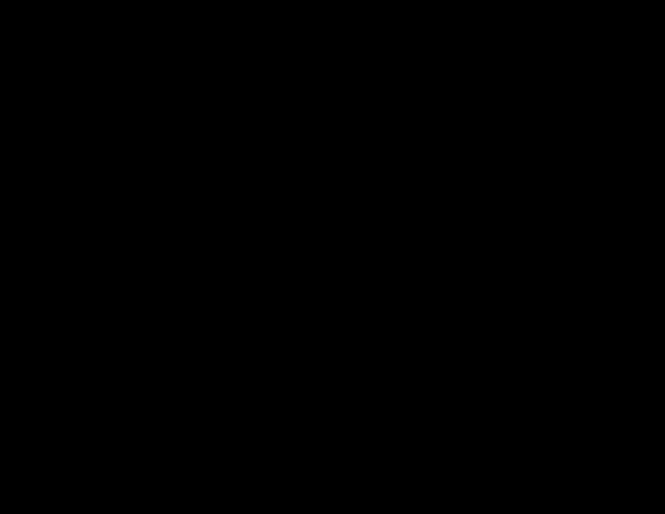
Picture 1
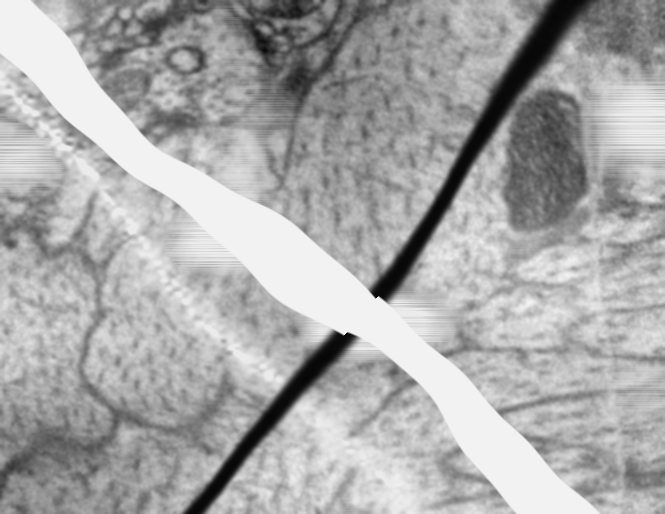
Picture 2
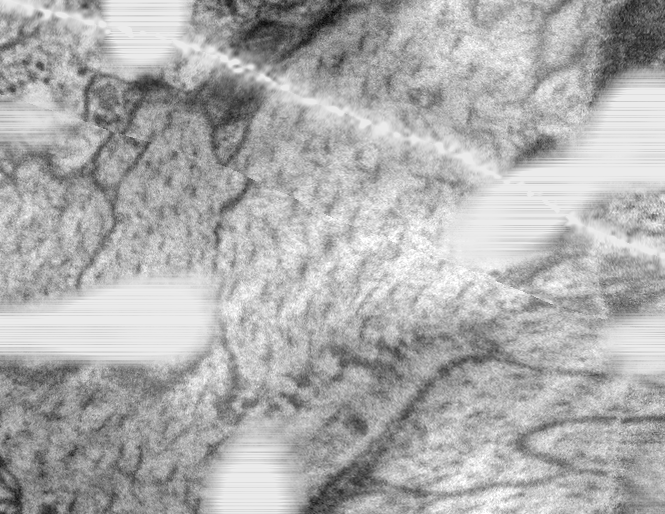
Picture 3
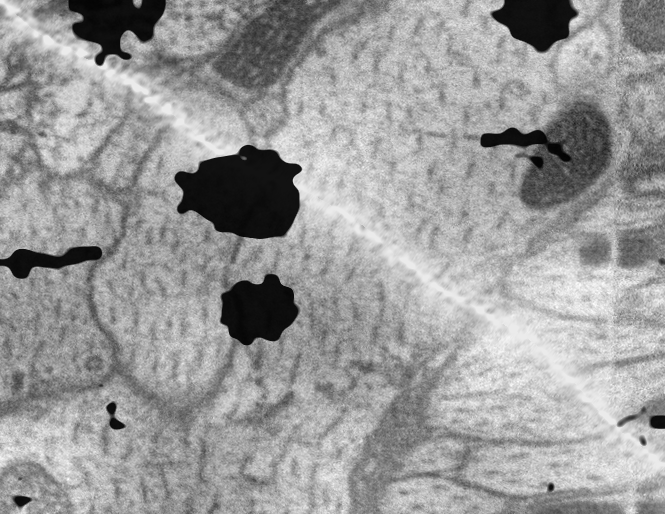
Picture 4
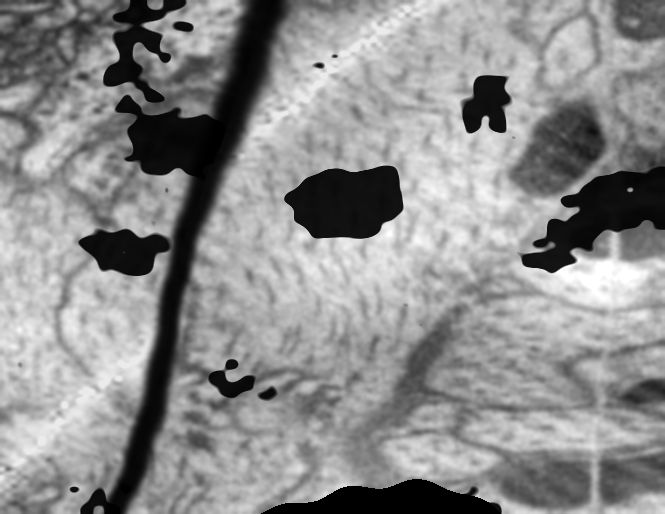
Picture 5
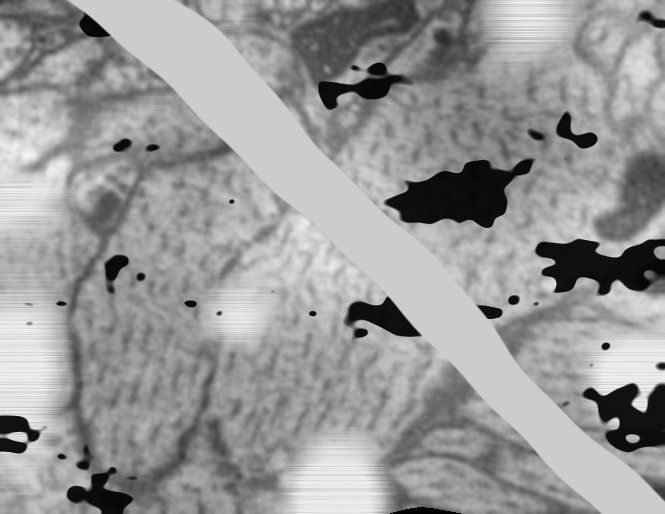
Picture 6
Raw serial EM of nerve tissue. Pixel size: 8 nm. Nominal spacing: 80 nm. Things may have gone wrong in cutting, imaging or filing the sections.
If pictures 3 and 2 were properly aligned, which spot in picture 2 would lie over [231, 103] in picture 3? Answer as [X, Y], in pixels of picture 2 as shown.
[271, 128]

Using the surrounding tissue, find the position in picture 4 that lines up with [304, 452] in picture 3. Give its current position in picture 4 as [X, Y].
[347, 412]

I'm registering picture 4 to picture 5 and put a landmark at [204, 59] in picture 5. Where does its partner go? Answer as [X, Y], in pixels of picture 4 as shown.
[180, 56]

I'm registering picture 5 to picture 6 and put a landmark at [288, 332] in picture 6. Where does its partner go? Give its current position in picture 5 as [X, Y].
[280, 310]

